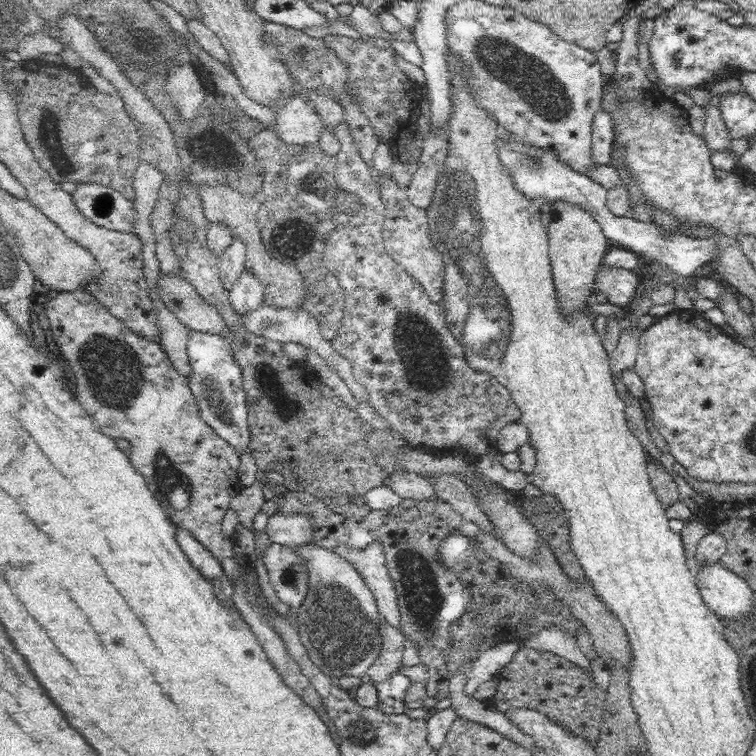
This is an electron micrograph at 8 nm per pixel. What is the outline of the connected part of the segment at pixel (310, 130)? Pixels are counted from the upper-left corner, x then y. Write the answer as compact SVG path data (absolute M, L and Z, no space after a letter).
M295 94L272 109L276 118L274 130L280 140L298 145L318 144L325 121L306 98Z

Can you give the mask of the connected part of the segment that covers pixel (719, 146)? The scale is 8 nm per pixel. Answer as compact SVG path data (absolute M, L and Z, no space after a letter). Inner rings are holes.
M715 100L708 102L703 107L706 110L703 134L706 144L711 151L731 152L730 142L733 138L728 127L724 124L724 119L721 117L721 111Z

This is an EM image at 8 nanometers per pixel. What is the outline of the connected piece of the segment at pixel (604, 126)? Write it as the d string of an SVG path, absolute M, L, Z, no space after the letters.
M602 109L598 111L591 124L592 159L597 165L609 164L613 147L614 133L611 116Z

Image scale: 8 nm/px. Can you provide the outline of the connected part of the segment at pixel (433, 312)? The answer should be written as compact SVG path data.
M345 123L343 126L334 126L333 131L335 132L336 138L341 142L341 149L337 154L337 168L328 173L327 176L334 178L335 185L340 187L345 195L352 192L352 195L356 198L356 205L363 215L363 222L361 226L354 227L343 220L341 226L329 228L326 232L323 263L329 272L332 272L332 274L336 276L346 296L344 319L342 320L341 328L338 330L336 337L330 342L332 348L336 349L341 356L344 356L344 358L350 362L354 378L356 378L356 381L362 383L362 385L366 387L366 391L368 391L368 398L371 406L374 407L376 412L390 424L391 428L396 430L398 435L414 449L420 449L436 456L462 458L471 464L473 464L482 453L494 452L494 455L498 456L498 459L500 459L503 452L497 449L498 434L500 434L500 430L502 430L503 426L518 422L521 415L520 410L518 410L516 403L512 400L509 390L505 386L502 386L498 379L494 379L492 374L485 371L472 371L472 368L470 368L465 358L467 350L462 349L462 346L456 342L457 339L454 338L454 334L452 334L452 332L448 330L448 326L446 326L444 308L435 304L426 293L426 289L422 288L421 284L387 253L383 243L385 205L379 195L379 185L372 177L372 173L368 169L368 164L362 159L356 141L354 141L352 134L350 134L350 129L348 129L348 123Z

